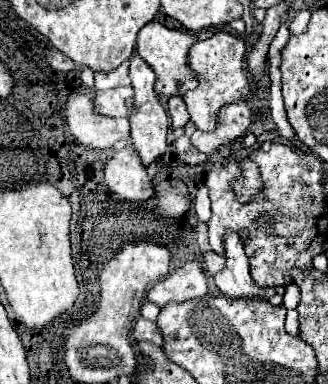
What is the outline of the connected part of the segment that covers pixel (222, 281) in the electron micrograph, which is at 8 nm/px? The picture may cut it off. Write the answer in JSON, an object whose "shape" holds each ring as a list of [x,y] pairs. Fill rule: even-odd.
{"shape":[[[227,232],[223,240],[225,248],[225,268],[213,276],[215,286],[221,290],[221,294],[229,298],[271,298],[275,294],[275,288],[261,288],[253,282],[249,274],[249,262],[245,256],[245,250],[239,242],[239,236],[235,232]]]}

